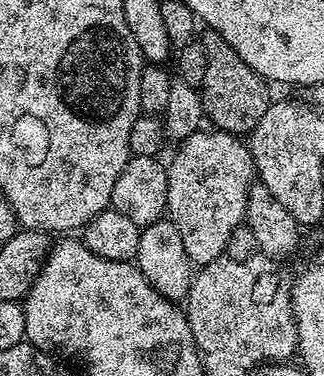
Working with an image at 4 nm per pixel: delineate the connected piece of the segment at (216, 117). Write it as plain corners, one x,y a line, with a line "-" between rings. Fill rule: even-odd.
206,29
199,41
207,52
207,76
203,76
203,84
199,88
206,119
216,129
249,136
271,103
270,87
251,68
251,64
246,64
239,57
239,52
235,52
235,48
231,48
231,44
219,36
219,32

